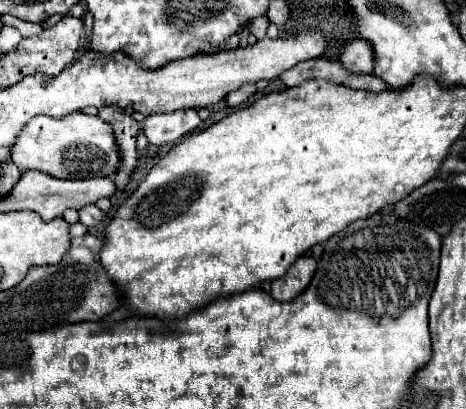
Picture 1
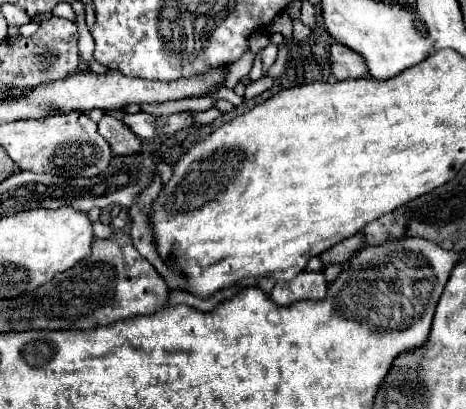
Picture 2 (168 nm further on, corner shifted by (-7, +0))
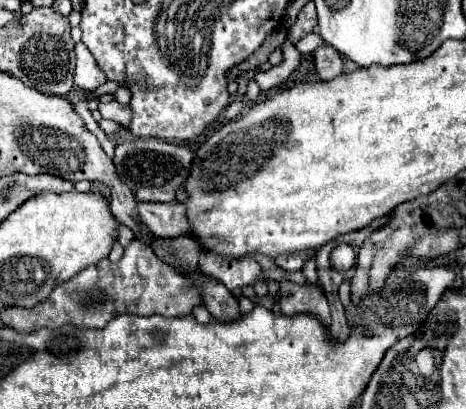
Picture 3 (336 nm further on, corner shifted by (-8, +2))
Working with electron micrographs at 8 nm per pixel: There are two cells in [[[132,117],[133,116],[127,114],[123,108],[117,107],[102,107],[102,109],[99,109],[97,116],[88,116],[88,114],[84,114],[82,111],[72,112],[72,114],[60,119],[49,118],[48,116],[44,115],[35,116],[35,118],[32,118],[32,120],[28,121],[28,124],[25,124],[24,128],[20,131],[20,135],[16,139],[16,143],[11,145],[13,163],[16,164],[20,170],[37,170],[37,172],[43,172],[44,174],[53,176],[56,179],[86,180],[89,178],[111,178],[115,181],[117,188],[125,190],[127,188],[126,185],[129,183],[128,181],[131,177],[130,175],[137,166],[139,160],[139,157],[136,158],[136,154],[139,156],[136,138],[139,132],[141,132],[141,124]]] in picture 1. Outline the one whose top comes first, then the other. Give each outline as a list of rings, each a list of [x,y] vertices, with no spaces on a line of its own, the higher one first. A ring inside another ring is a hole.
[[[102,107],[97,115],[113,128],[121,157],[120,167],[114,181],[117,188],[125,190],[139,160],[139,157],[136,158],[136,154],[139,156],[136,138],[141,132],[141,124],[132,118],[132,115],[127,114],[123,108]]]
[[[82,111],[72,112],[65,118],[54,119],[48,116],[35,116],[25,124],[16,139],[16,143],[11,145],[13,163],[20,170],[37,170],[56,179],[64,180],[86,180],[89,178],[111,178],[115,179],[120,167],[121,157],[119,146],[112,126],[101,120],[98,115],[88,116]]]

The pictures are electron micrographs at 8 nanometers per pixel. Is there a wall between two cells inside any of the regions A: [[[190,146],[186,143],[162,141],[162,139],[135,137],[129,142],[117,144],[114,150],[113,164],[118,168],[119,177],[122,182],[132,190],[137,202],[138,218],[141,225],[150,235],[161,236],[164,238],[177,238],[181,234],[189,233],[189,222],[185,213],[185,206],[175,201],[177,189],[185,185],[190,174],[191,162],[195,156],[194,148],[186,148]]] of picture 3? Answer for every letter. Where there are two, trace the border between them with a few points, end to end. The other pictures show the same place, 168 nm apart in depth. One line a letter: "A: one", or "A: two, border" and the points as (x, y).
A: two, border (174, 202), (140, 201), (137, 203)

